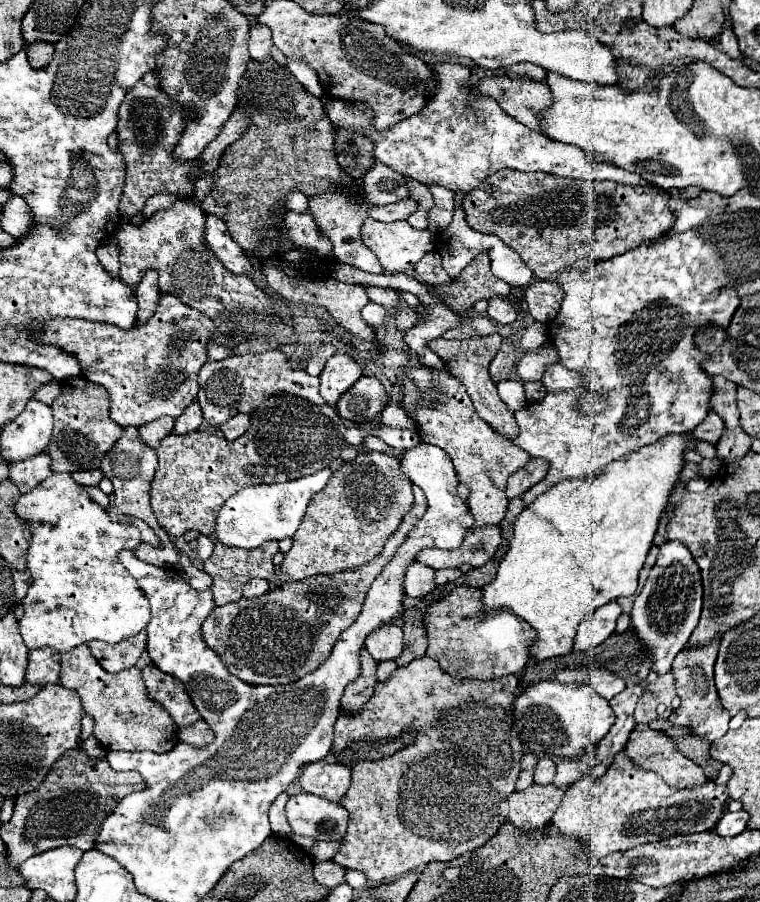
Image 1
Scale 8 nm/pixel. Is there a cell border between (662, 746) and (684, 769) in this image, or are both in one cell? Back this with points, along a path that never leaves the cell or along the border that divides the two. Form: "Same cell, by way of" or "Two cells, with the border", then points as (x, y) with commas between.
Same cell, by way of (674, 762), (682, 772)

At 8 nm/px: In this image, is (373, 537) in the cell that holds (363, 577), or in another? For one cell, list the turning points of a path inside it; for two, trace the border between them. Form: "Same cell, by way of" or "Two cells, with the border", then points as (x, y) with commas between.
Two cells, with the border (336, 574), (346, 570), (355, 570), (364, 566), (364, 564), (369, 564), (382, 552), (386, 542), (390, 539), (390, 536), (396, 533), (399, 526)

